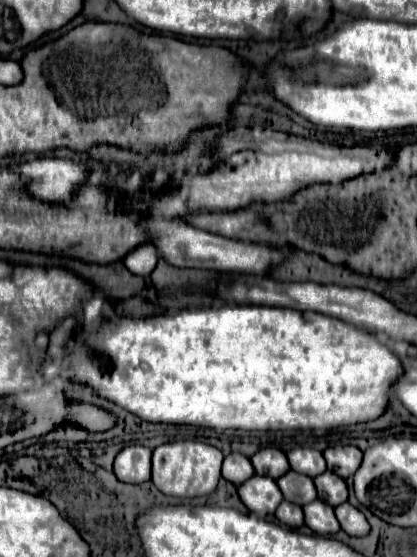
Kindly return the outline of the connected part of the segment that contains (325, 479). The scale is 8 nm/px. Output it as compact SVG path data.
M324 471L322 475L314 477L314 485L318 489L318 499L326 501L328 505L336 507L340 503L344 503L348 499L348 489L342 477L338 477L336 473Z

